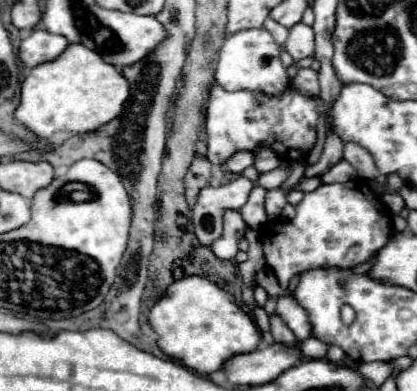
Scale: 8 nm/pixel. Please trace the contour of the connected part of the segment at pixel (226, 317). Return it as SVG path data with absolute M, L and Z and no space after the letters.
M185 276L177 282L173 282L165 290L165 294L153 304L153 308L149 312L149 326L159 336L157 346L161 348L161 352L165 356L169 356L171 360L177 360L183 366L195 370L197 374L217 372L217 370L221 370L221 362L225 362L225 358L231 358L233 354L241 354L245 350L255 350L261 342L261 332L257 330L251 316L245 314L235 304L235 298L229 292L225 292L223 288L219 288L217 284L209 282L203 276Z

